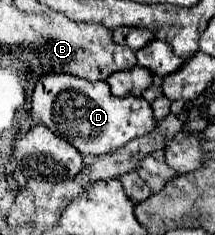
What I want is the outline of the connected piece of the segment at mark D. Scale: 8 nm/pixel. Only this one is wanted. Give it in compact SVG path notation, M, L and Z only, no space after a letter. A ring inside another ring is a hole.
M69 73L43 75L31 95L31 117L47 125L83 157L111 153L131 139L145 135L155 125L153 109L143 97L115 97L105 81L87 81Z

